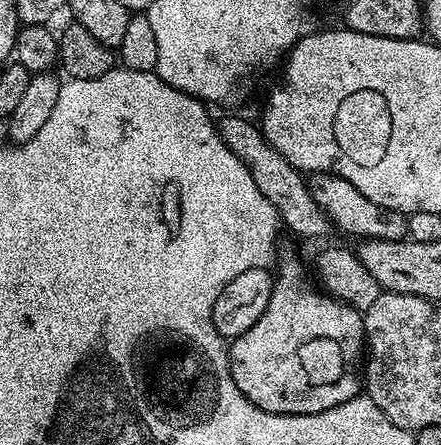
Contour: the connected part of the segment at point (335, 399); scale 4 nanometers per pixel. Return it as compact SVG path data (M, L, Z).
M285 263L279 274L277 270L269 304L265 312L261 312L261 320L257 320L249 332L234 339L227 351L227 367L231 370L233 384L237 384L240 392L257 408L270 414L325 412L360 393L361 355L365 350L362 313L326 292L315 290L307 287L303 270L297 263Z

